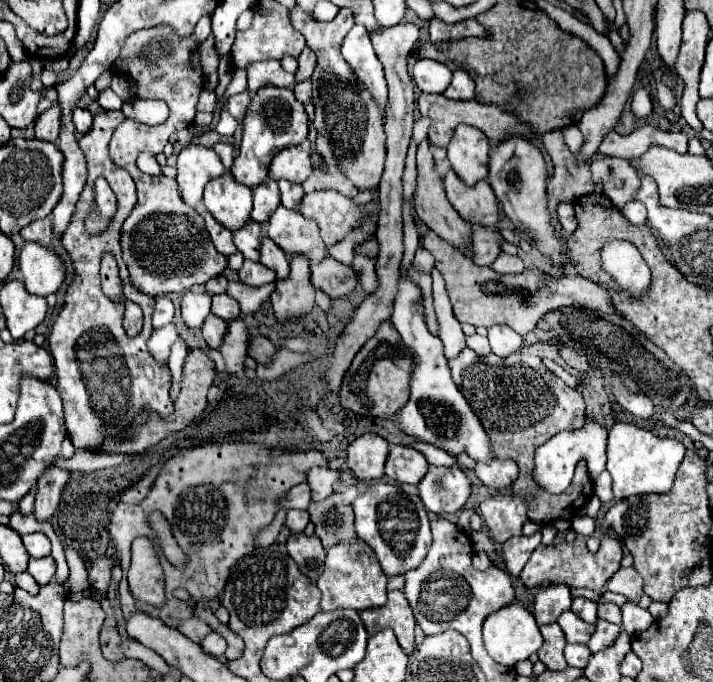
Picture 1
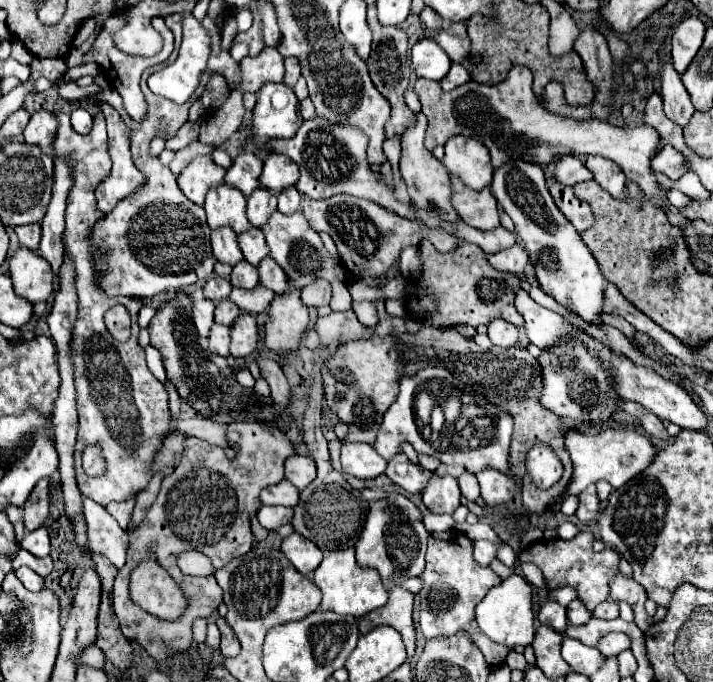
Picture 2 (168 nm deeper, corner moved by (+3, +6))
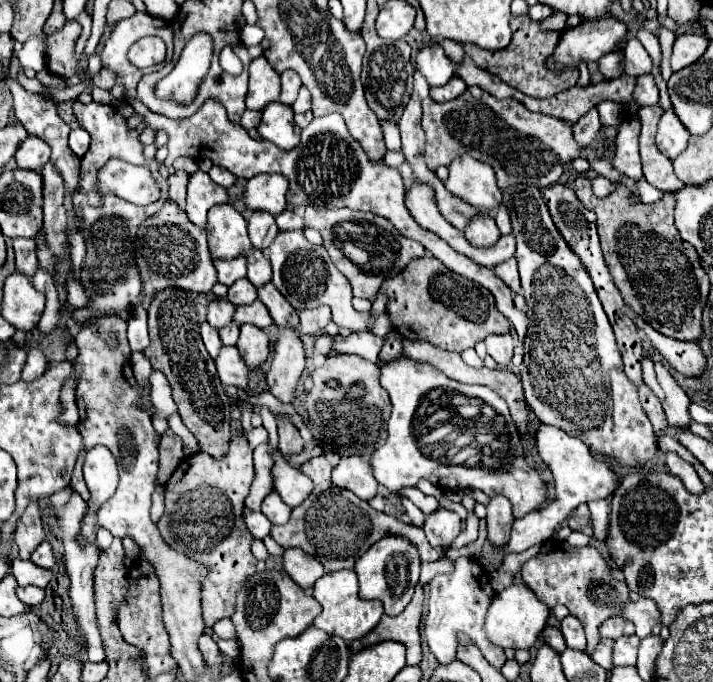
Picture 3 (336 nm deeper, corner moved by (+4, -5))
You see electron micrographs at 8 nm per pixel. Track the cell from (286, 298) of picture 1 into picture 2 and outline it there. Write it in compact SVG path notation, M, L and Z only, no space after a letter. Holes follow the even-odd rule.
M289 285L289 289L269 305L267 323L265 323L265 343L277 353L289 353L299 347L301 335L309 323L309 309L299 297L301 289Z

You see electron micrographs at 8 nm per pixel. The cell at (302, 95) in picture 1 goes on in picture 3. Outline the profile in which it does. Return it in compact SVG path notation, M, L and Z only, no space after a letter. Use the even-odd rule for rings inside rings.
M306 86L300 88L300 94L298 94L296 102L292 104L292 110L294 112L308 112L310 110L310 92Z

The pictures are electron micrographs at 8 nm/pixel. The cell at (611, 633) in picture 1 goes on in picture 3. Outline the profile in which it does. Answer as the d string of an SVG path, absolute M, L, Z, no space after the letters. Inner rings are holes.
M622 636L614 644L614 666L634 666L638 654L640 638L638 636Z

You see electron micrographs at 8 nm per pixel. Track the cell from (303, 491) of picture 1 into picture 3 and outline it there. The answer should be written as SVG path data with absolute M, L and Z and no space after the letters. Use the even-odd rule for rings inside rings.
M270 492L262 502L262 514L270 518L272 524L286 524L290 518L290 508L282 502L282 498L276 492Z

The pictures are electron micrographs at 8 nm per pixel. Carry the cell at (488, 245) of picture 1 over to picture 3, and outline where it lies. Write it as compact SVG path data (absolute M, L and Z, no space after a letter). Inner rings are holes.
M308 206L304 212L304 222L306 228L314 228L322 234L324 248L328 250L336 268L350 280L352 294L356 298L366 298L370 302L374 302L378 288L382 286L384 280L398 276L410 264L410 260L426 254L426 248L420 242L402 236L390 224L390 220L372 212L358 212L350 208L316 210Z

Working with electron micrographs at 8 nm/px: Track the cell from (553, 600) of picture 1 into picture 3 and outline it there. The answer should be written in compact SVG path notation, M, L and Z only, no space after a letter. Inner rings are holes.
M546 626L546 628L544 628L544 632L542 632L542 638L544 638L544 642L546 642L550 648L554 648L558 654L562 654L562 652L566 650L564 636L562 636L562 632L560 632L558 628Z

